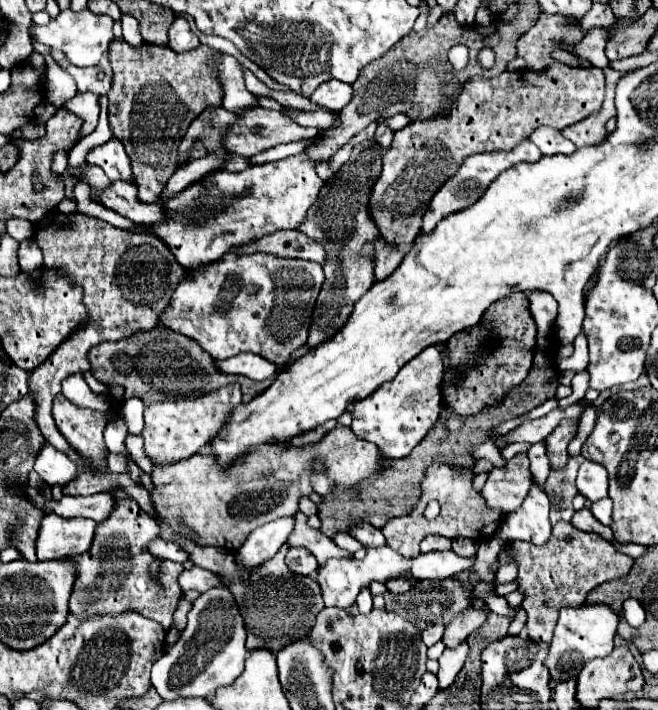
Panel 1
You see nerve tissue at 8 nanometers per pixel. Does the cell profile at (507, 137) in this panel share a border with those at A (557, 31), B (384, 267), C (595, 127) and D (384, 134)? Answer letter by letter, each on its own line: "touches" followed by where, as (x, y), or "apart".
A: touches (540, 71)
B: touches (399, 248)
C: touches (586, 117)
D: touches (391, 142)

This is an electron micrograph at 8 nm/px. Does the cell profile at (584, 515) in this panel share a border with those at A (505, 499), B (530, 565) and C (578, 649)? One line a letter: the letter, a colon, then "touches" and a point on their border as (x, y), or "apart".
A: apart
B: touches (590, 531)
C: apart

